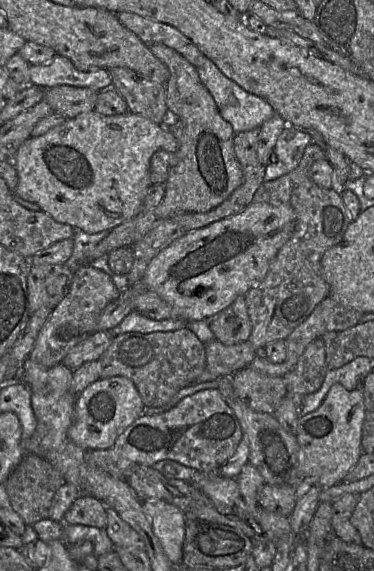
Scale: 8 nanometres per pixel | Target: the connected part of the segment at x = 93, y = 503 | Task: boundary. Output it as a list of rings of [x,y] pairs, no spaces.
[[[81,496],[65,513],[63,522],[102,529],[107,523],[106,509],[101,501],[90,496]]]

